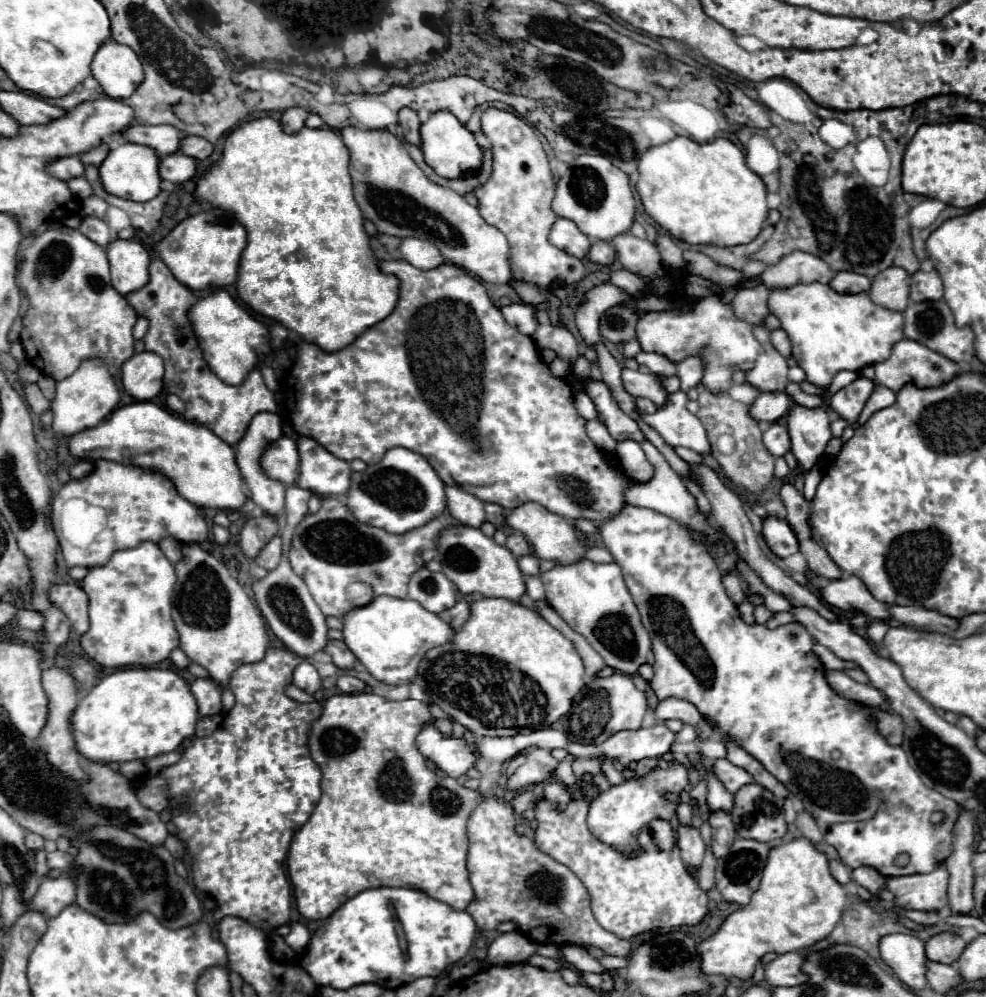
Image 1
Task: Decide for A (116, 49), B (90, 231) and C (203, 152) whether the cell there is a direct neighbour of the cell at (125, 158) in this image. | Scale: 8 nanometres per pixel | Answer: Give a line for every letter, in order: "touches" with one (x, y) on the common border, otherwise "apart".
A: apart
B: apart
C: apart

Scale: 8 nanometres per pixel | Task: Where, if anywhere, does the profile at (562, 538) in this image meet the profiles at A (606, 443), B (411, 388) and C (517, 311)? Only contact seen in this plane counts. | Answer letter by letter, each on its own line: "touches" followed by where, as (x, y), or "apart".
A: apart
B: touches (544, 507)
C: apart

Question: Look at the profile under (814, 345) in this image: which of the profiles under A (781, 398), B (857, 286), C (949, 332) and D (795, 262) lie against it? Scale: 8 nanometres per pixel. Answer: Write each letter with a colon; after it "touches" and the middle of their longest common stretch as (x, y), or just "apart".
A: apart
B: touches (845, 293)
C: touches (903, 325)
D: touches (799, 283)

